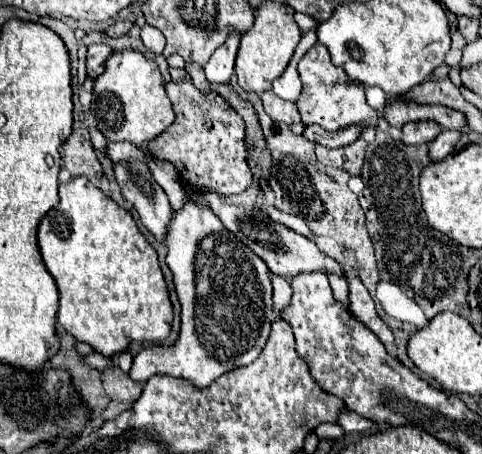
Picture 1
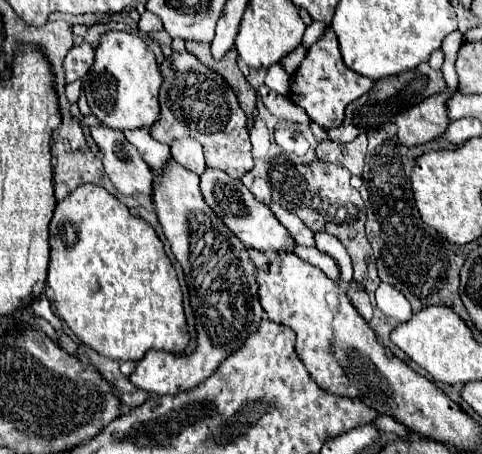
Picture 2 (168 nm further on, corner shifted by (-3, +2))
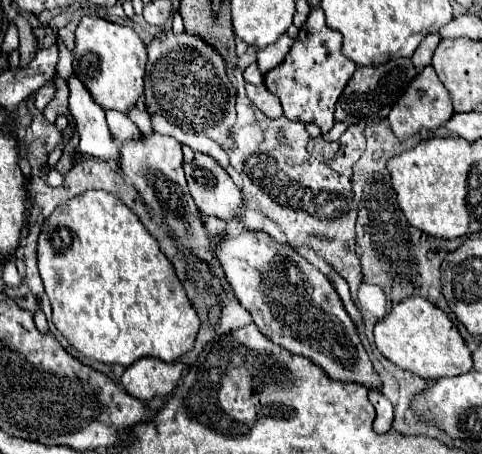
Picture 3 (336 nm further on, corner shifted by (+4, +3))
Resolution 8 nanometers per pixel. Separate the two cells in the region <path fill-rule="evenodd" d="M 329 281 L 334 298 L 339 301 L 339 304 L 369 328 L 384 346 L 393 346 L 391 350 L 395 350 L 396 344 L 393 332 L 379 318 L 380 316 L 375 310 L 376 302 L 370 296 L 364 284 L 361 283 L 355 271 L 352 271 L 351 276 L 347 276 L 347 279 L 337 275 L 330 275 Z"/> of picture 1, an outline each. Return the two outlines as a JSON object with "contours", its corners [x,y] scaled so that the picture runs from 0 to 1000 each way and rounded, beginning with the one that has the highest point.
{"contours":[[[[737,597],[728,599],[728,608],[720,608],[724,630],[726,689],[766,722],[797,762],[815,762],[811,771],[820,771],[822,758],[815,731],[807,718],[786,700],[776,659],[768,652],[761,634],[749,623]]],[[[685,606],[683,619],[693,656],[703,663],[710,676],[716,676],[716,683],[726,685],[724,630],[718,612]]]]}

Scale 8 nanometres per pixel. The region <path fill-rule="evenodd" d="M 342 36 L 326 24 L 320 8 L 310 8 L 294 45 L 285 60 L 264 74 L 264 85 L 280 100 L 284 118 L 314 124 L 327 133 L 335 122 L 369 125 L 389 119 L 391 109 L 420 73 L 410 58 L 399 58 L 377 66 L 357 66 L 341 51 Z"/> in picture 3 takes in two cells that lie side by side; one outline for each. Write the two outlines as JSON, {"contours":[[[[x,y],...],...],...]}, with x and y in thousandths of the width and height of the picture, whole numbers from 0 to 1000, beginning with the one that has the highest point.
{"contours":[[[[643,18],[641,37],[622,59],[591,132],[548,163],[548,187],[581,220],[591,262],[651,273],[670,295],[685,289],[697,269],[693,244],[703,211],[741,152],[732,134],[714,126],[707,106],[707,73],[678,57],[668,20]]],[[[851,128],[817,130],[782,145],[741,145],[732,170],[726,170],[722,187],[703,211],[693,267],[755,278],[807,262],[811,240],[832,218],[834,207],[840,207],[867,161],[871,154]]]]}

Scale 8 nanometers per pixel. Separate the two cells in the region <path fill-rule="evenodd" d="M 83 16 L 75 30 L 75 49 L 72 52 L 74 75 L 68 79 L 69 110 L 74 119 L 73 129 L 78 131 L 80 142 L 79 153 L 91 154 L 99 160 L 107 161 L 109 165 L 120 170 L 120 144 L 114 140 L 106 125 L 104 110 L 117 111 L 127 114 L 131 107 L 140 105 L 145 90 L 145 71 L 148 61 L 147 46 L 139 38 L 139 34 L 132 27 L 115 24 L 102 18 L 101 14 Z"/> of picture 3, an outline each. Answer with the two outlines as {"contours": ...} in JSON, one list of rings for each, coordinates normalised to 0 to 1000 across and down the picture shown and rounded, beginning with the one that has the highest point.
{"contours":[[[[210,31],[193,33],[172,35],[156,66],[154,167],[174,183],[210,240],[263,251],[272,236],[290,231],[299,211],[305,101],[274,59],[228,48]]],[[[147,167],[139,183],[141,233],[156,269],[151,284],[162,289],[166,302],[162,335],[185,337],[249,374],[249,317],[226,291],[216,242],[197,229],[185,198],[160,174],[160,167]]]]}

